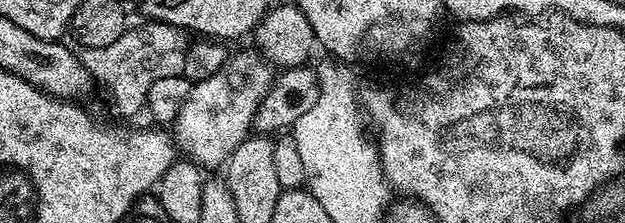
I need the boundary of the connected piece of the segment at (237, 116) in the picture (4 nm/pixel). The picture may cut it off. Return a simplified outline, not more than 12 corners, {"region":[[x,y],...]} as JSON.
{"region":[[259,52],[196,83],[172,127],[201,168],[225,166],[275,80]]}

